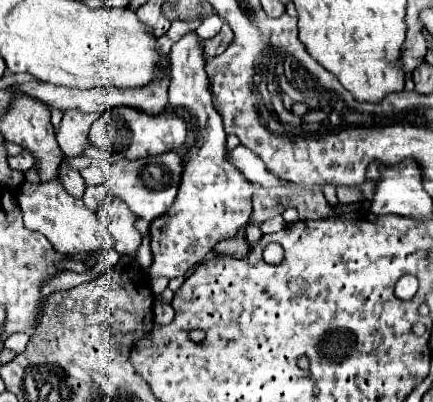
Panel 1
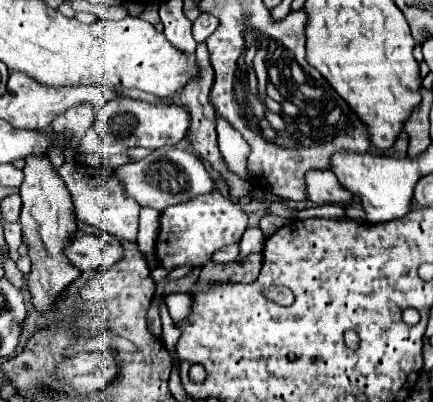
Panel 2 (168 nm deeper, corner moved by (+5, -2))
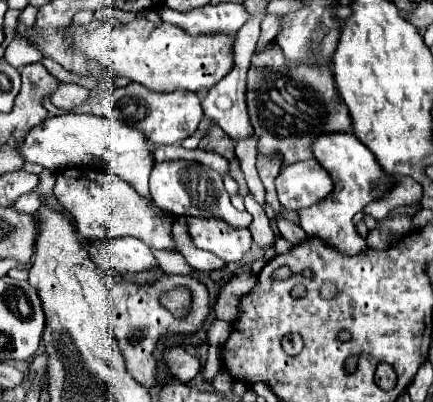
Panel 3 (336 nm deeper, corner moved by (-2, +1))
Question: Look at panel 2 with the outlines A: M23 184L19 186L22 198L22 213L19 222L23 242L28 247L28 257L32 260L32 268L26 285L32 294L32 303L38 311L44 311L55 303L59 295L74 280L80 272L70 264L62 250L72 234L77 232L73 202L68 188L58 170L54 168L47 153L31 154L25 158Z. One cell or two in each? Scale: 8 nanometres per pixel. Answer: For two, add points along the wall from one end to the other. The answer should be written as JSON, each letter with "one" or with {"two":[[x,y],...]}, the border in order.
{"A":"one"}

